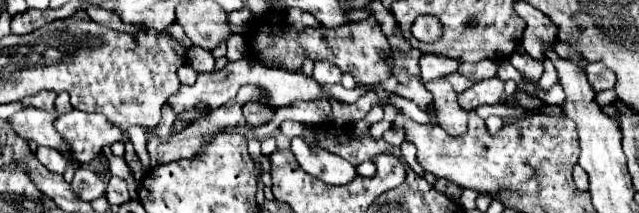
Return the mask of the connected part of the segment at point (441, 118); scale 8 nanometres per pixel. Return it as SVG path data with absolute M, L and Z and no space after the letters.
M438 78L434 82L426 84L426 90L434 96L434 108L436 108L436 124L446 130L450 136L460 136L466 132L468 124L468 112L464 112L456 102L456 92L448 84L446 78Z

